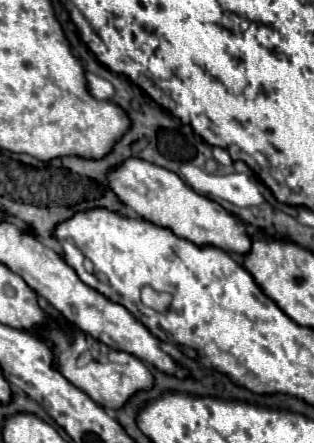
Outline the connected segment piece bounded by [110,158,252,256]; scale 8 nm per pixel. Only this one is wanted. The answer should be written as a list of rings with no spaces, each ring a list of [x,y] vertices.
[[[130,158],[110,174],[110,188],[142,218],[172,230],[178,238],[190,240],[196,246],[216,246],[238,256],[246,256],[252,248],[252,238],[244,222],[236,220],[218,202],[194,192],[178,174],[166,168],[144,162],[140,158]]]

